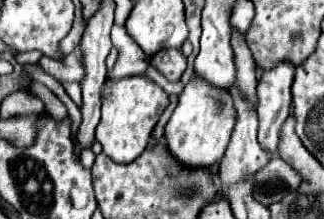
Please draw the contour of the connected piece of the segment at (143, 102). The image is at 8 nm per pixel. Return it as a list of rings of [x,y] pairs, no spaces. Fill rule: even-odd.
[[[133,75],[117,81],[109,79],[103,85],[101,97],[103,107],[101,121],[97,125],[97,139],[103,145],[103,153],[107,153],[115,163],[131,163],[145,151],[159,115],[169,105],[169,95],[147,77]]]

